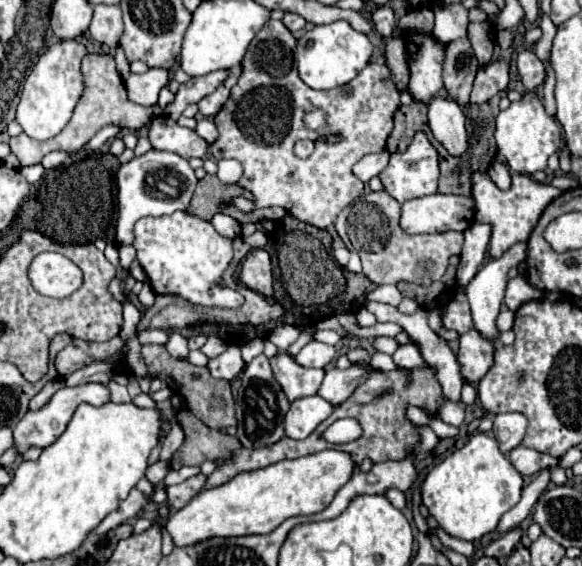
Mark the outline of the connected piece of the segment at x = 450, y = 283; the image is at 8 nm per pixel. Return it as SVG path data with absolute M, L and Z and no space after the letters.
M452 257L450 265L444 273L444 277L434 283L432 287L420 287L420 285L410 285L410 283L398 283L398 289L402 293L402 297L410 297L414 299L420 307L432 311L432 309L442 309L448 305L450 297L454 297L456 293L456 269L458 269L460 259Z

